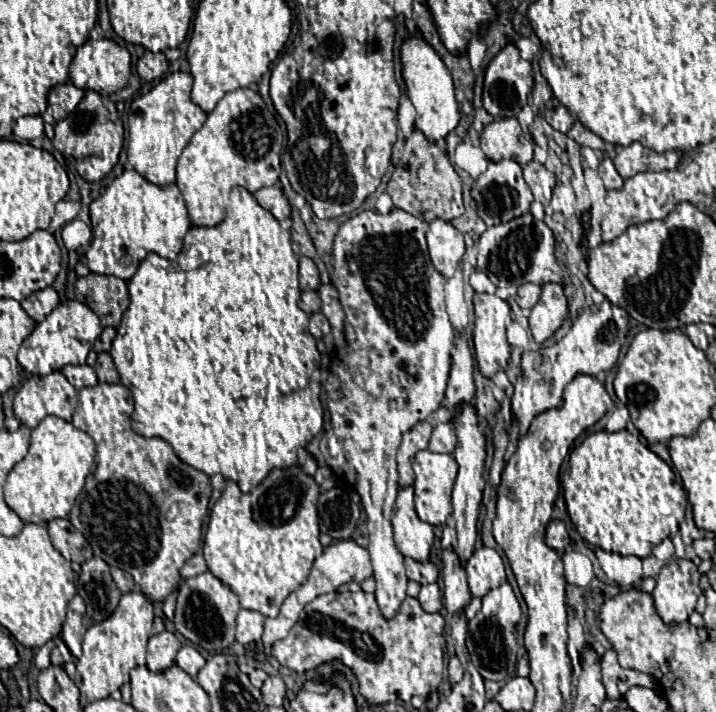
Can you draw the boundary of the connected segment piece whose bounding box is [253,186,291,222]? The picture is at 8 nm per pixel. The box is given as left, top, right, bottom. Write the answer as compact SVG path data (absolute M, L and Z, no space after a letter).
M279 186L261 188L261 190L257 190L253 196L255 196L255 200L259 202L259 206L263 206L265 210L269 210L279 222L285 220L285 218L289 218L291 208L289 208L289 202L287 202L287 198L283 196L283 192L281 192Z

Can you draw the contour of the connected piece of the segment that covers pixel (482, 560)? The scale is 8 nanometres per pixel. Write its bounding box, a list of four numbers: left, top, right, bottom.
[465,546,505,598]

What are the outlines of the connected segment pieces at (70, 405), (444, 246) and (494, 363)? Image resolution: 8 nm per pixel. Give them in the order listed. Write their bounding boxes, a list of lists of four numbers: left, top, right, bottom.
[[15,372,77,428],[427,220,465,278],[473,294,511,378]]

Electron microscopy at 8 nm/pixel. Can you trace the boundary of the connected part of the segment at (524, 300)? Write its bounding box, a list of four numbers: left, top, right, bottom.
[517,284,541,308]

